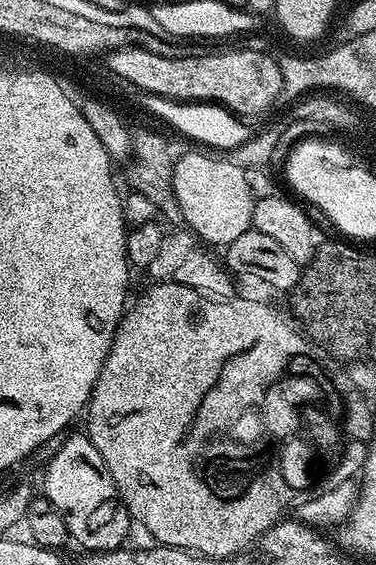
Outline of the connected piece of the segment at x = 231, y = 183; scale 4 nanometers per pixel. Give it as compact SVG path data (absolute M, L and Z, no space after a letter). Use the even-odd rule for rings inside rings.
M210 152L187 153L175 162L173 191L181 207L183 225L191 228L203 241L225 247L246 229L252 228L251 216L256 198L251 195L247 170L224 161L222 156Z

